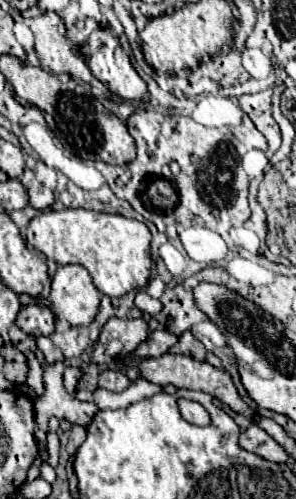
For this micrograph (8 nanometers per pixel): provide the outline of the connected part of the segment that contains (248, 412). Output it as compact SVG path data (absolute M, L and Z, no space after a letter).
M165 353L165 355L157 357L157 359L141 359L141 361L139 361L139 369L141 369L141 375L143 375L145 379L149 379L151 383L159 383L159 385L169 385L169 383L171 383L171 385L175 385L177 389L179 389L179 387L197 389L197 391L201 389L201 391L211 393L213 397L221 399L221 401L223 401L225 405L229 405L235 413L245 415L245 417L251 419L251 421L253 421L253 417L257 415L257 411L251 409L251 407L239 397L239 393L237 393L237 389L235 389L235 385L233 385L231 375L229 375L227 371L223 371L223 369L215 369L215 367L209 365L207 361L197 361L197 359L193 359L193 357Z

